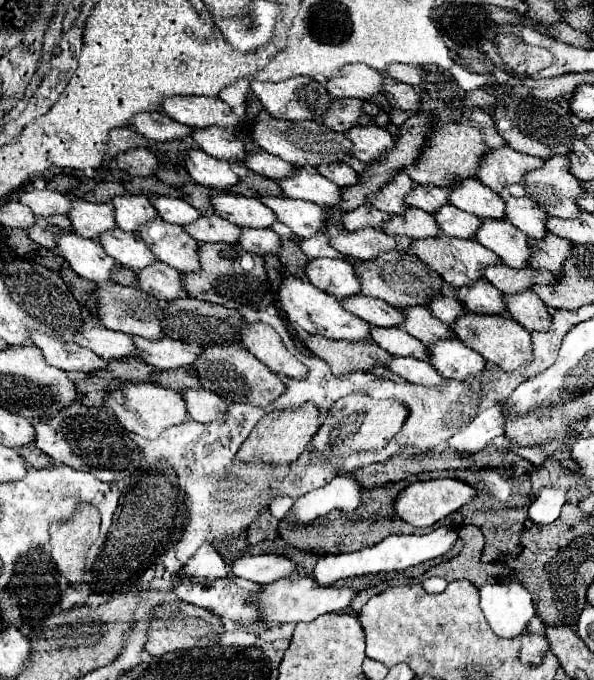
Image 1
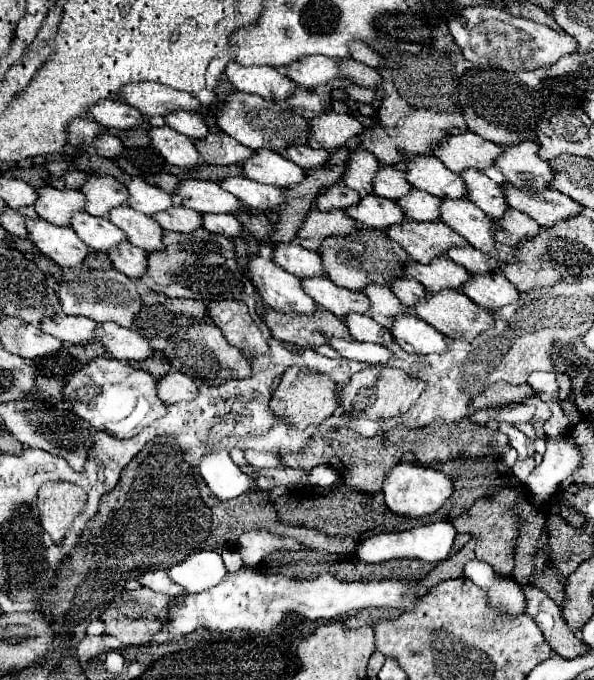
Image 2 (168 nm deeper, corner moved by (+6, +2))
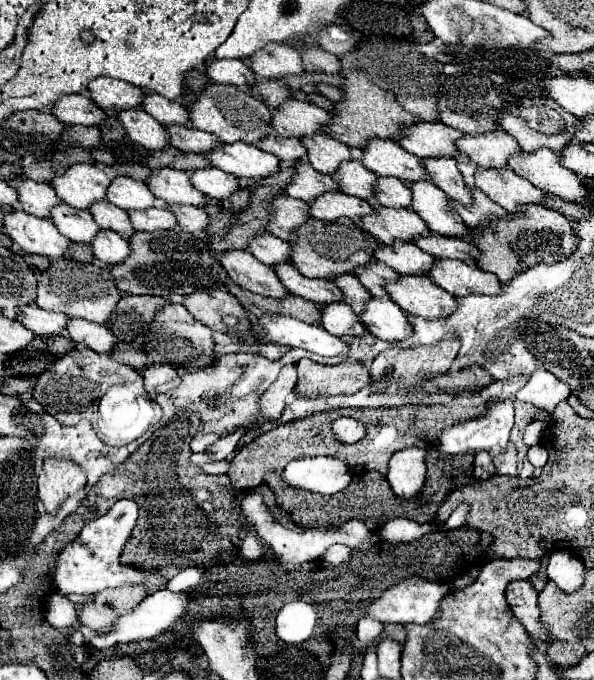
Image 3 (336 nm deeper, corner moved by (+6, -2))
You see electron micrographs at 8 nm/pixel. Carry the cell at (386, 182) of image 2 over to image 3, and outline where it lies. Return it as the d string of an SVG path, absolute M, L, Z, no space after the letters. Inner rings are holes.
M349 161L341 165L341 173L337 173L337 177L333 179L337 181L337 185L341 185L347 195L359 199L371 199L375 195L377 175L369 171L361 161Z

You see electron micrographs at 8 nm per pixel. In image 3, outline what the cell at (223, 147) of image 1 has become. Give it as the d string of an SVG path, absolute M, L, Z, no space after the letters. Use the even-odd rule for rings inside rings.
M147 93L145 101L143 101L143 109L155 117L157 121L161 121L161 125L169 127L169 125L189 125L189 113L183 109L181 103L165 99L157 93Z

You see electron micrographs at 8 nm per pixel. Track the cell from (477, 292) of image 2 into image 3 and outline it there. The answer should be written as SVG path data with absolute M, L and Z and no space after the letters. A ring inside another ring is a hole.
M437 259L437 265L433 267L431 279L445 291L449 291L455 297L465 295L499 295L501 293L501 281L487 271L481 271L473 263L465 261L441 261Z

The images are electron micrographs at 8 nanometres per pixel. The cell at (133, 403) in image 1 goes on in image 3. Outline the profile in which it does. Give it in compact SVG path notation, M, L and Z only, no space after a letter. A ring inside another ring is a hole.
M81 345L59 359L49 371L41 373L33 397L63 425L77 425L87 419L97 437L113 447L135 441L161 421L161 407L149 397L143 375L137 369L117 363L107 355L93 353Z

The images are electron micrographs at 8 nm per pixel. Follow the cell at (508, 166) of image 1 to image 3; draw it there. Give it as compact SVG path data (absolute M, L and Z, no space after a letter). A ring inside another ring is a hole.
M415 123L405 127L401 137L401 147L409 153L415 153L423 159L439 159L439 157L457 157L459 147L457 139L461 139L463 133L447 127L443 123Z

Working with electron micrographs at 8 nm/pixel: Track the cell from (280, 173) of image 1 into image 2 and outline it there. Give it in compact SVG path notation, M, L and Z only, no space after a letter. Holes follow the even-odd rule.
M211 131L209 137L203 137L201 141L193 141L197 145L197 151L201 153L205 163L211 165L231 165L241 163L253 155L249 147L243 147L233 137L225 135L223 131Z

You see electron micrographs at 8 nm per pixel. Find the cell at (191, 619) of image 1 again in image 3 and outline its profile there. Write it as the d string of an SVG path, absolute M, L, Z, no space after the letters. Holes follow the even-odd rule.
M125 585L119 589L105 589L87 601L79 613L79 621L97 633L109 633L117 617L131 613L145 597L147 587Z

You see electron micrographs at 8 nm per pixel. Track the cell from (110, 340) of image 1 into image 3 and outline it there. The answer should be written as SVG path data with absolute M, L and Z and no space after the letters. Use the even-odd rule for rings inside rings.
M29 305L19 309L17 321L33 329L33 333L37 333L39 337L53 337L53 335L65 335L71 319L65 313L53 313L39 309L37 305Z

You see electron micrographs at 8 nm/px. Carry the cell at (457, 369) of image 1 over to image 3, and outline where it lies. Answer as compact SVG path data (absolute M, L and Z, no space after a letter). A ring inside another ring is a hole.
M373 299L369 301L365 313L359 317L365 327L383 341L397 343L413 335L413 325L405 317L405 311L399 309L391 299Z

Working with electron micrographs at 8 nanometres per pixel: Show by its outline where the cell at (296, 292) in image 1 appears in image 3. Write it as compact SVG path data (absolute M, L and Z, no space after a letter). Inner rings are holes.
M227 251L221 257L221 265L227 269L229 277L239 287L251 293L273 299L285 299L289 295L277 273L271 267L257 261L249 251Z

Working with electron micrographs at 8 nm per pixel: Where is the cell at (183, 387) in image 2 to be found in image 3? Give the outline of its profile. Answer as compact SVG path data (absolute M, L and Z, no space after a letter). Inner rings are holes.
M153 363L143 369L143 377L145 377L145 387L151 395L161 395L181 385L179 373L169 365Z

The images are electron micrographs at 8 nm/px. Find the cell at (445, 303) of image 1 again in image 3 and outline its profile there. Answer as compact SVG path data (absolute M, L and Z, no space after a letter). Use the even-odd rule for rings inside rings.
M373 261L373 265L367 265L365 269L357 269L357 279L375 295L375 297L389 297L385 291L385 285L389 281L399 281L401 275L393 269L389 269L385 263Z

